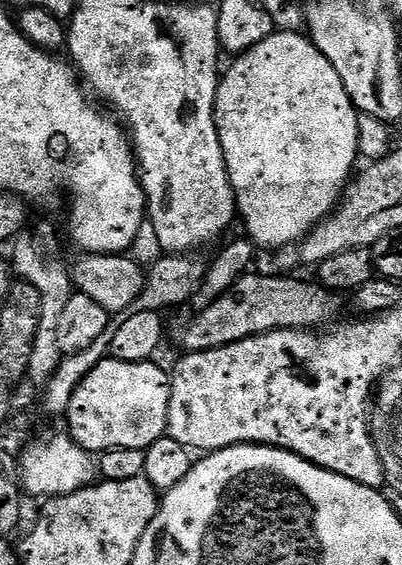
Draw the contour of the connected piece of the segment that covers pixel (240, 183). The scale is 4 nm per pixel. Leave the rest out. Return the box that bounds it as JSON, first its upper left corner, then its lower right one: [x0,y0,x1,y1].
[214,31,360,245]

